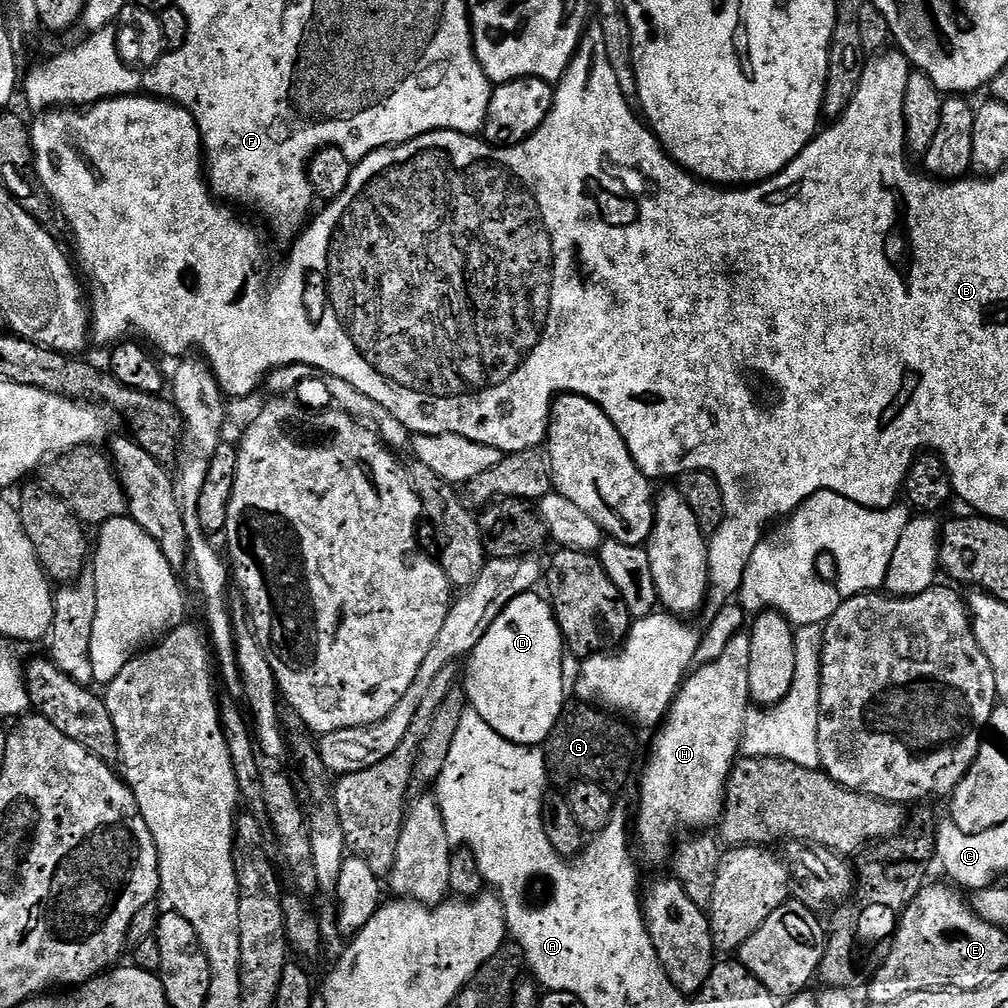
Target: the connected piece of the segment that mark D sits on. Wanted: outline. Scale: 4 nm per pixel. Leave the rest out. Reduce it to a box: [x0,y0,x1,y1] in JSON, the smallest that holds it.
[462,590,566,746]

